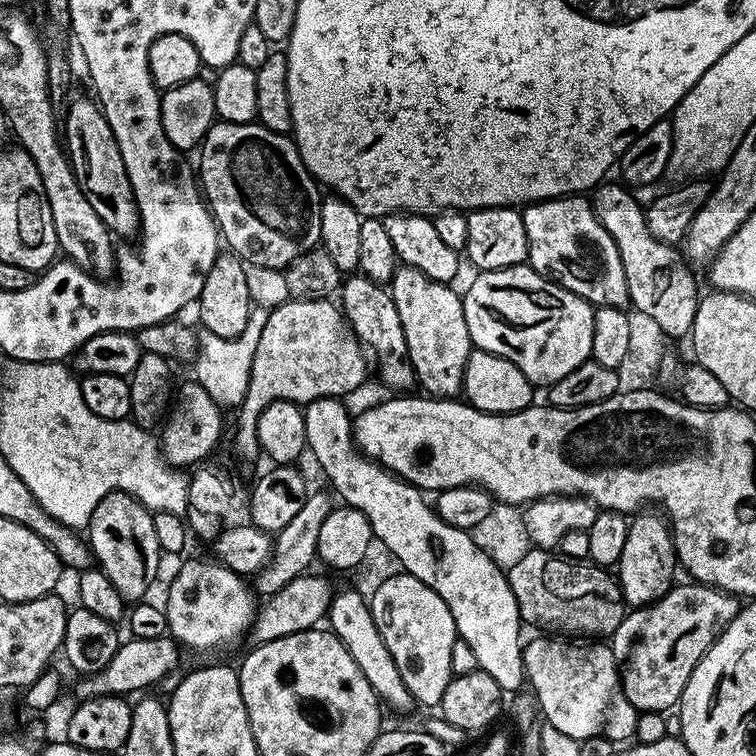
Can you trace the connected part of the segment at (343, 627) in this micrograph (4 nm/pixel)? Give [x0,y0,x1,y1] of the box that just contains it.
[326,588,415,712]

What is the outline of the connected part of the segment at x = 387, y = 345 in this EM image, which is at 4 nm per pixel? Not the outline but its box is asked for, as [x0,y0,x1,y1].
[338,274,415,390]

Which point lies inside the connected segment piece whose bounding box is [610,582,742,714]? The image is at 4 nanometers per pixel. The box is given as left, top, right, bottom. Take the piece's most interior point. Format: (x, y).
(656, 647)

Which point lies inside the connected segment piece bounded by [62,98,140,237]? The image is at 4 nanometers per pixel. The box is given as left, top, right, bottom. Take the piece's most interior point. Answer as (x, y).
(92, 149)

